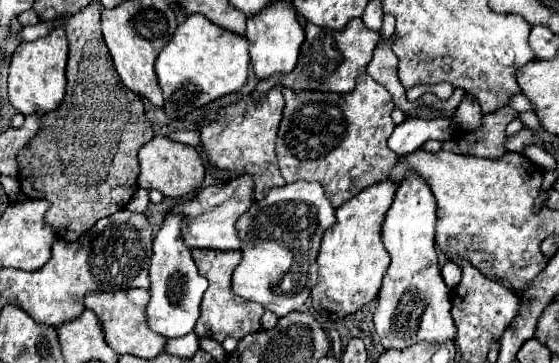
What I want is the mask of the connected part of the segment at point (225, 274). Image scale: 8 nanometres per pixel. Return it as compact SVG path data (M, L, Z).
M193 250L191 254L199 268L199 274L209 280L209 288L207 288L207 292L203 296L203 304L201 304L201 316L195 324L195 334L223 342L227 336L233 336L239 340L251 332L259 332L263 308L259 304L241 300L231 290L231 274L239 264L241 254L239 252L219 252L219 250Z

